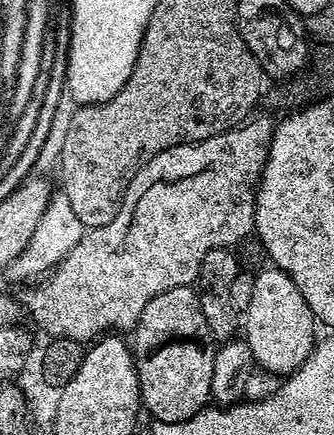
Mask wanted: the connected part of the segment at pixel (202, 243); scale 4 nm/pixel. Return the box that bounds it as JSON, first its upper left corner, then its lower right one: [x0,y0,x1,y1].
[27,134,271,344]

